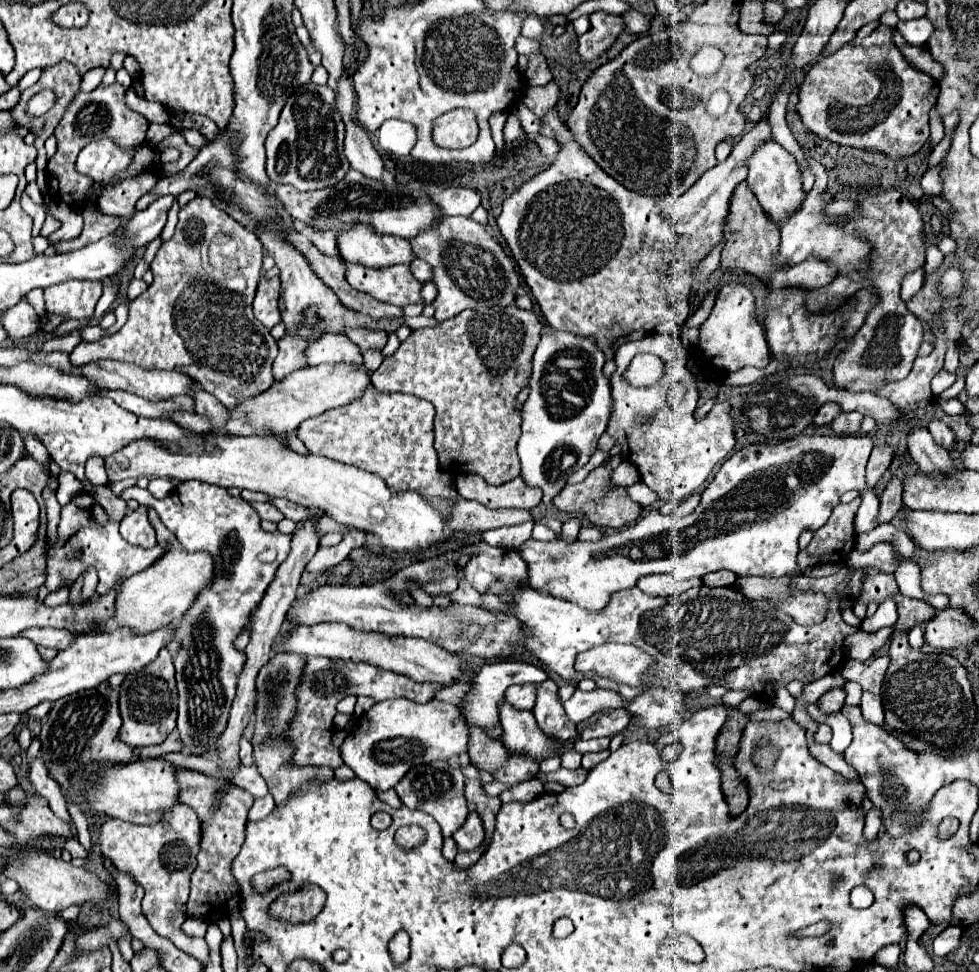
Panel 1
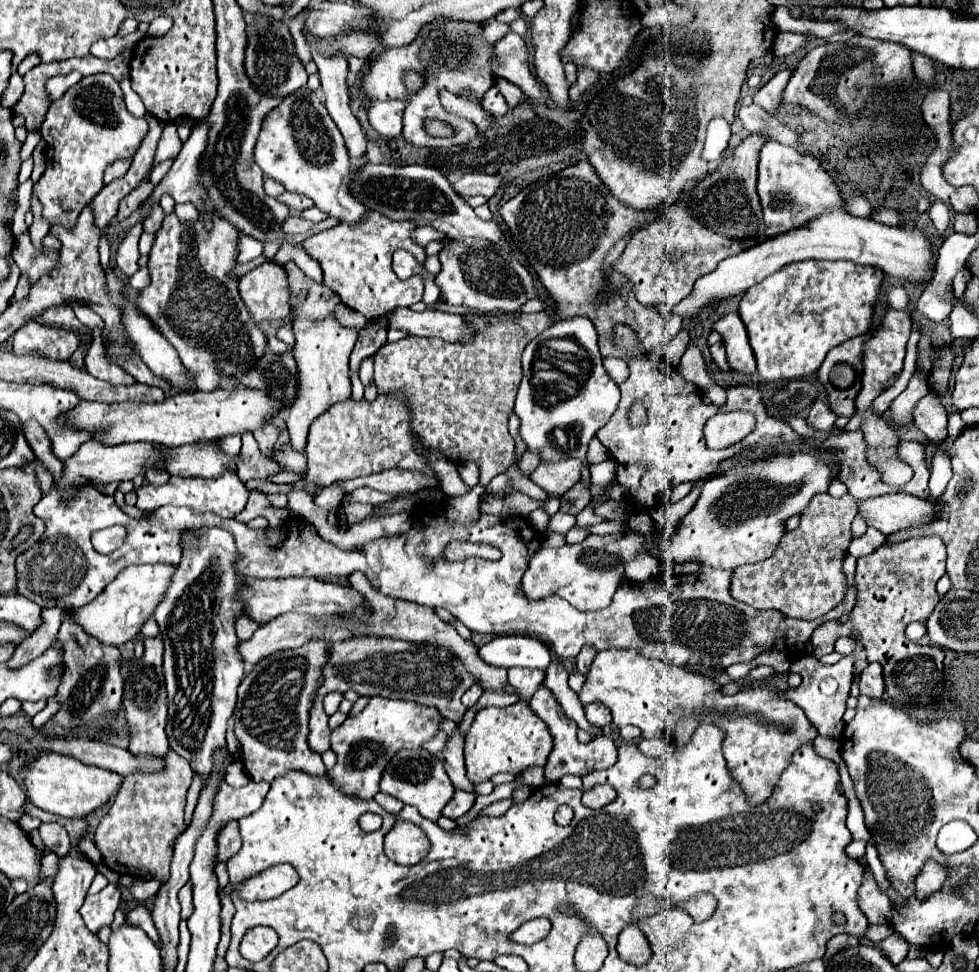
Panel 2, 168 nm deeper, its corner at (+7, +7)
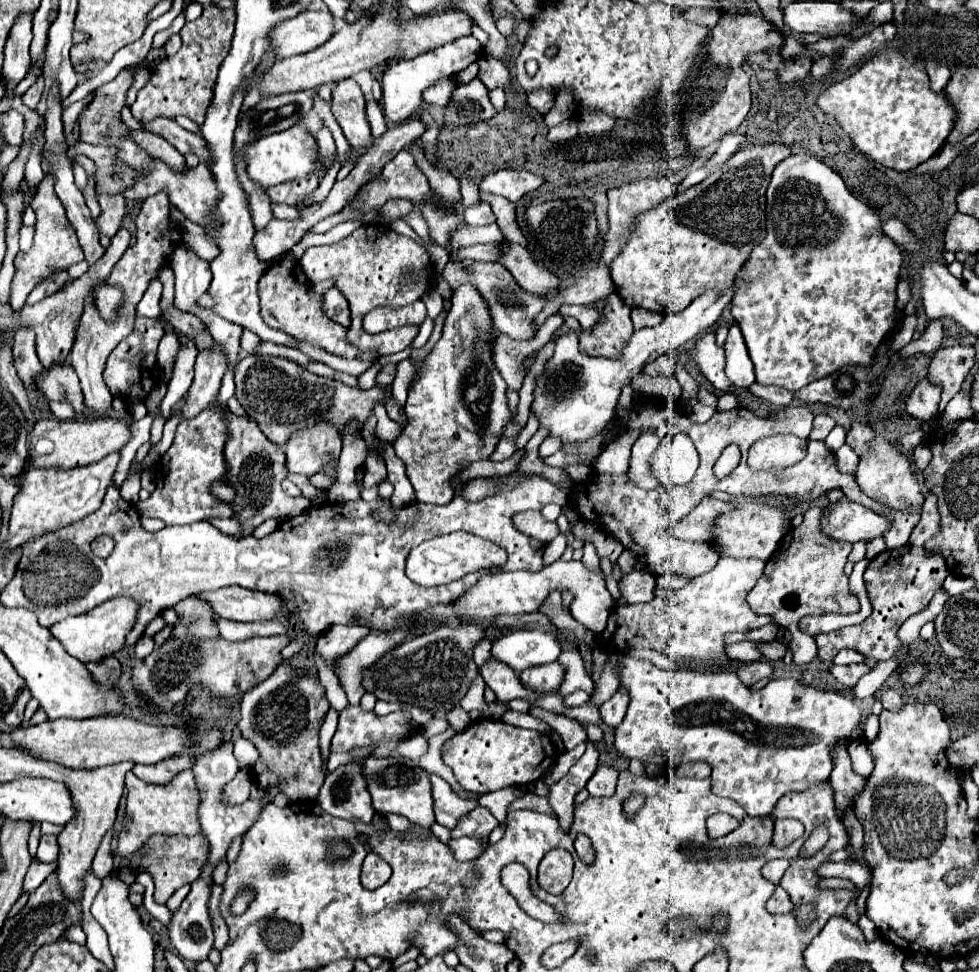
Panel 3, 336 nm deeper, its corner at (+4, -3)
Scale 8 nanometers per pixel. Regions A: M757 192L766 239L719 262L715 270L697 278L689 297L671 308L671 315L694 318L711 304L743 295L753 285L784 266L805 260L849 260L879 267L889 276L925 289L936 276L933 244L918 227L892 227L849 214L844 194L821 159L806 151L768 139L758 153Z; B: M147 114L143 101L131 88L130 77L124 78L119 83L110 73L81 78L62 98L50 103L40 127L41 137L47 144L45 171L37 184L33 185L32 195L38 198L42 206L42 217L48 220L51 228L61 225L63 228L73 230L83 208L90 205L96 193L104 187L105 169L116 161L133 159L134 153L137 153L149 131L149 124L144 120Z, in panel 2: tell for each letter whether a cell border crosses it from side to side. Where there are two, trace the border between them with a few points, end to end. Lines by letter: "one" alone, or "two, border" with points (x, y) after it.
A: two, border (844, 209), (834, 208), (810, 219), (801, 227), (793, 228), (790, 231), (766, 239)
B: two, border (120, 83), (119, 87), (125, 107), (133, 115), (143, 119)

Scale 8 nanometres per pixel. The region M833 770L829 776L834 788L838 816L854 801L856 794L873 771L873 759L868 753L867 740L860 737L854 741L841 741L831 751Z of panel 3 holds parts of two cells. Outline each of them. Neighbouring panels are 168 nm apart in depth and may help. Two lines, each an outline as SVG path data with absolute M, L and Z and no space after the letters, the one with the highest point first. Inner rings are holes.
M860 737L858 740L851 741L848 749L853 772L861 778L868 778L873 771L873 759L868 753L867 740Z
M841 741L831 751L833 770L829 782L834 788L838 816L842 816L845 806L854 801L856 794L866 783L866 779L853 772L848 752L849 743L849 741Z

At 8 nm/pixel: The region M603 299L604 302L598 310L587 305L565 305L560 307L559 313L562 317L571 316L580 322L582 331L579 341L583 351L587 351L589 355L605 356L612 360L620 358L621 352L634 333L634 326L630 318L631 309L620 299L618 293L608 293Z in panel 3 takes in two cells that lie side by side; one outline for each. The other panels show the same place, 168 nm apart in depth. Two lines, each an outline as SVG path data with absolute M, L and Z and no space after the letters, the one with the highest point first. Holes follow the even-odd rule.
M608 293L598 308L600 318L596 324L580 332L579 341L583 351L589 355L620 358L629 338L634 333L631 320L631 309L625 304L618 293Z
M565 305L560 307L559 313L562 317L571 316L580 322L581 329L587 330L596 324L600 318L600 311L587 305Z

